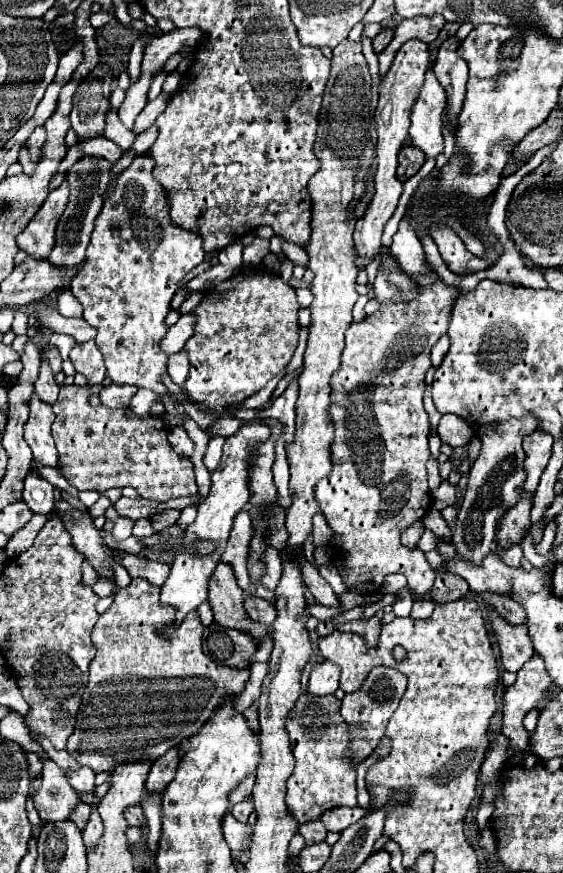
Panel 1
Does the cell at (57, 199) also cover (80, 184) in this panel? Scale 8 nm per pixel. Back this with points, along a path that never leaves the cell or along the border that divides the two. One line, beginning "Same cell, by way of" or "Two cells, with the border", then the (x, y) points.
Two cells, with the border (48, 258), (52, 248), (55, 246), (57, 225), (63, 216), (63, 211), (67, 208), (70, 195), (68, 178)

